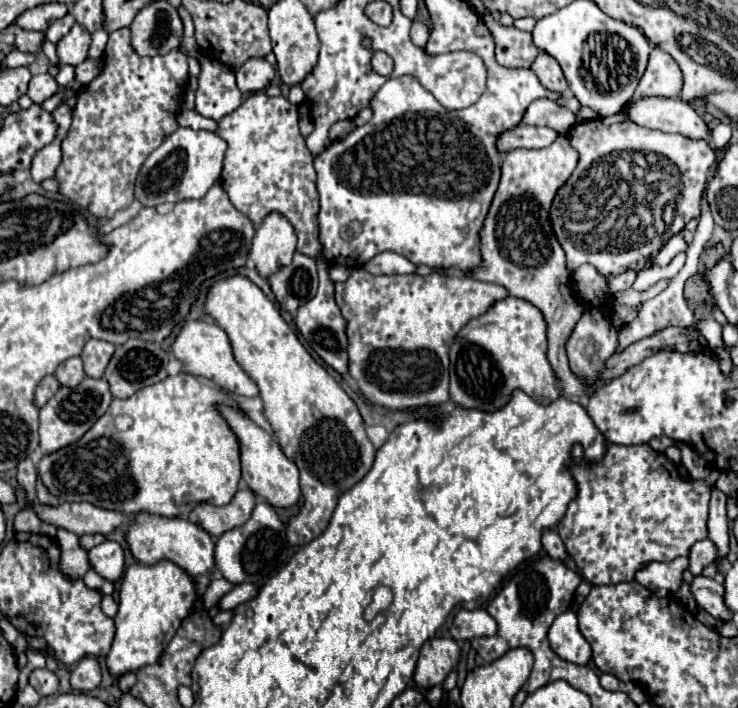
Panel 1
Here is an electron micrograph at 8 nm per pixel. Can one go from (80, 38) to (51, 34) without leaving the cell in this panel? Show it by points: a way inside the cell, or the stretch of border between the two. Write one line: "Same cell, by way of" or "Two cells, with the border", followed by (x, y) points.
Two cells, with the border (56, 44), (62, 37), (64, 37), (65, 34), (69, 33), (69, 30), (76, 23)

